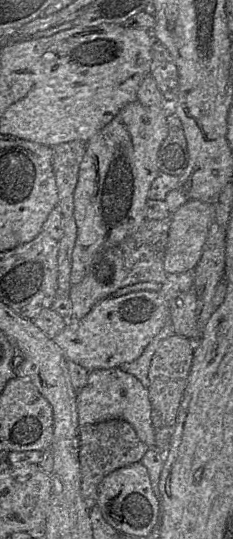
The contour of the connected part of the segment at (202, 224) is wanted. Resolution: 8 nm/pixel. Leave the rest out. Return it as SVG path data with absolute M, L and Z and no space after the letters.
M191 199L170 217L170 229L164 258L167 274L194 271L199 263L211 224L215 216L214 202Z

